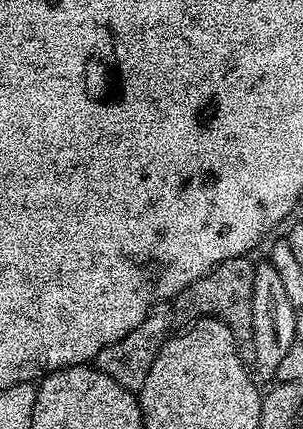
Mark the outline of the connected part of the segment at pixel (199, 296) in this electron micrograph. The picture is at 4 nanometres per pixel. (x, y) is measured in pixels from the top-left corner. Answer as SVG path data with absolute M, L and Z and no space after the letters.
M247 256L226 259L216 265L202 279L198 279L179 293L171 302L170 313L173 318L187 323L195 323L201 319L220 321L236 339L236 350L246 363L255 362L254 351L254 311L252 296L254 295L254 271L256 265L248 262Z

